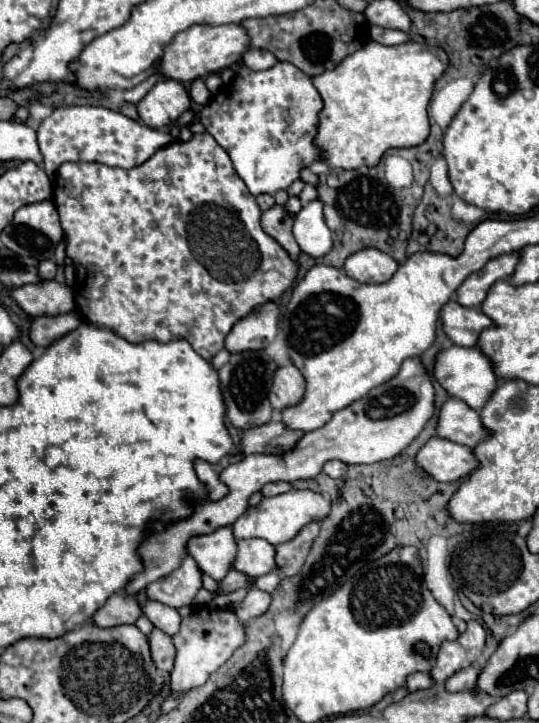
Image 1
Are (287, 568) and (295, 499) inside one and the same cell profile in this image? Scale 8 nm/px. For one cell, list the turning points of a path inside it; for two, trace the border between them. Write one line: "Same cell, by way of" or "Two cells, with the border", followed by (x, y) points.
Two cells, with the border (275, 547), (278, 544), (292, 540), (305, 525), (308, 525), (308, 522), (319, 521)

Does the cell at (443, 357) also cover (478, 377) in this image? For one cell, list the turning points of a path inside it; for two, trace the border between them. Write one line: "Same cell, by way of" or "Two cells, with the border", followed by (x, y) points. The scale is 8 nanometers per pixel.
Same cell, by way of (461, 372)

